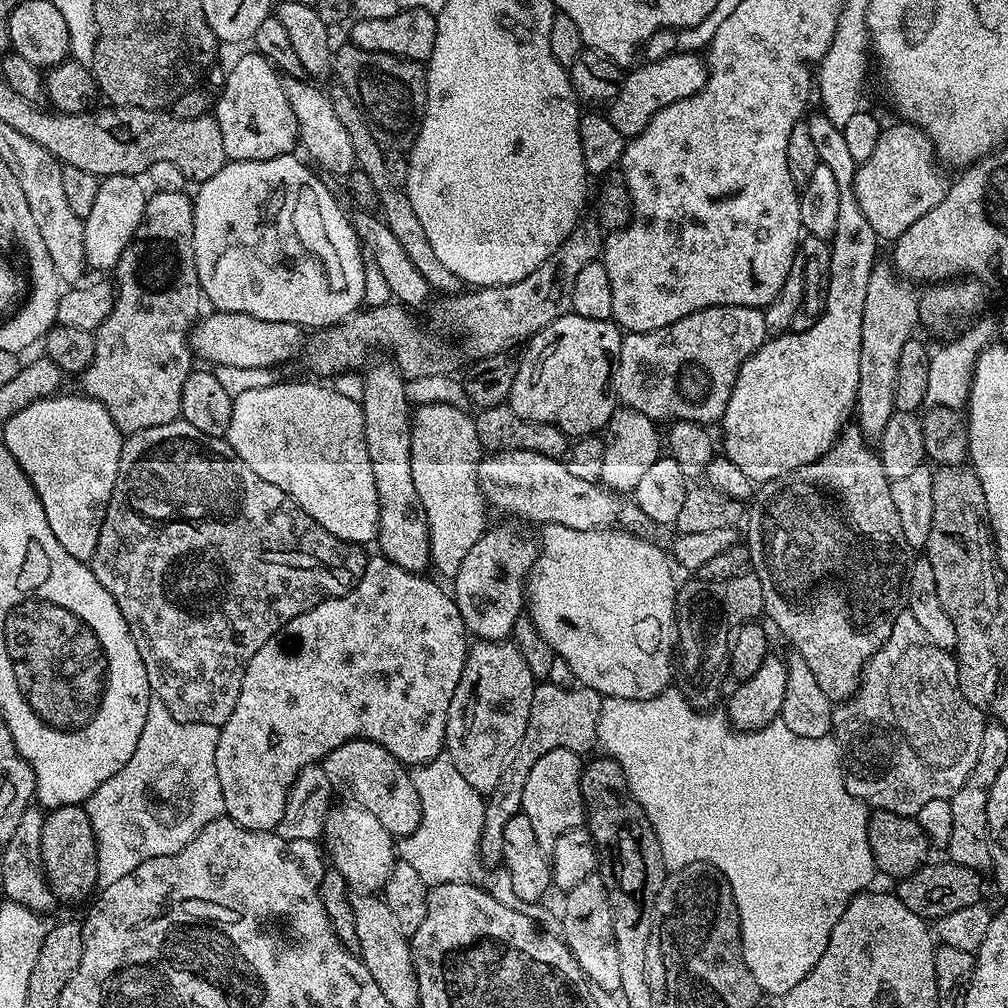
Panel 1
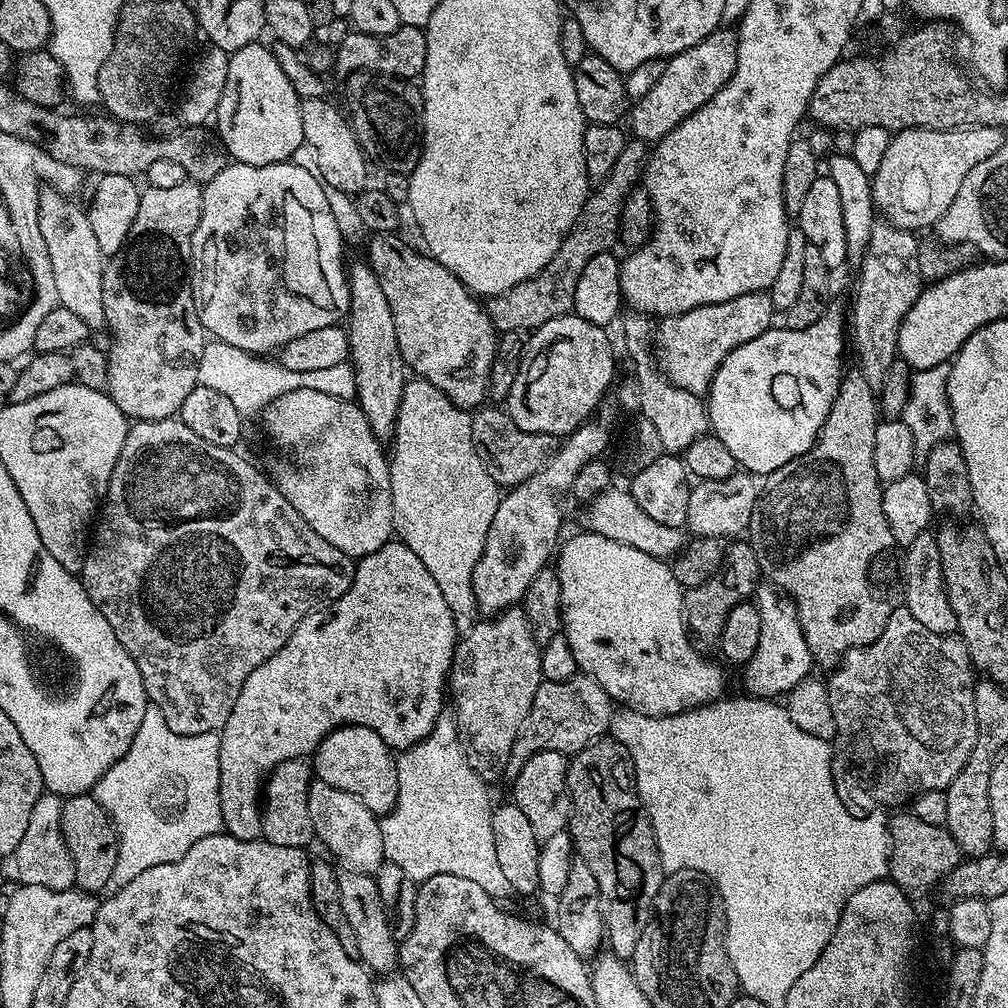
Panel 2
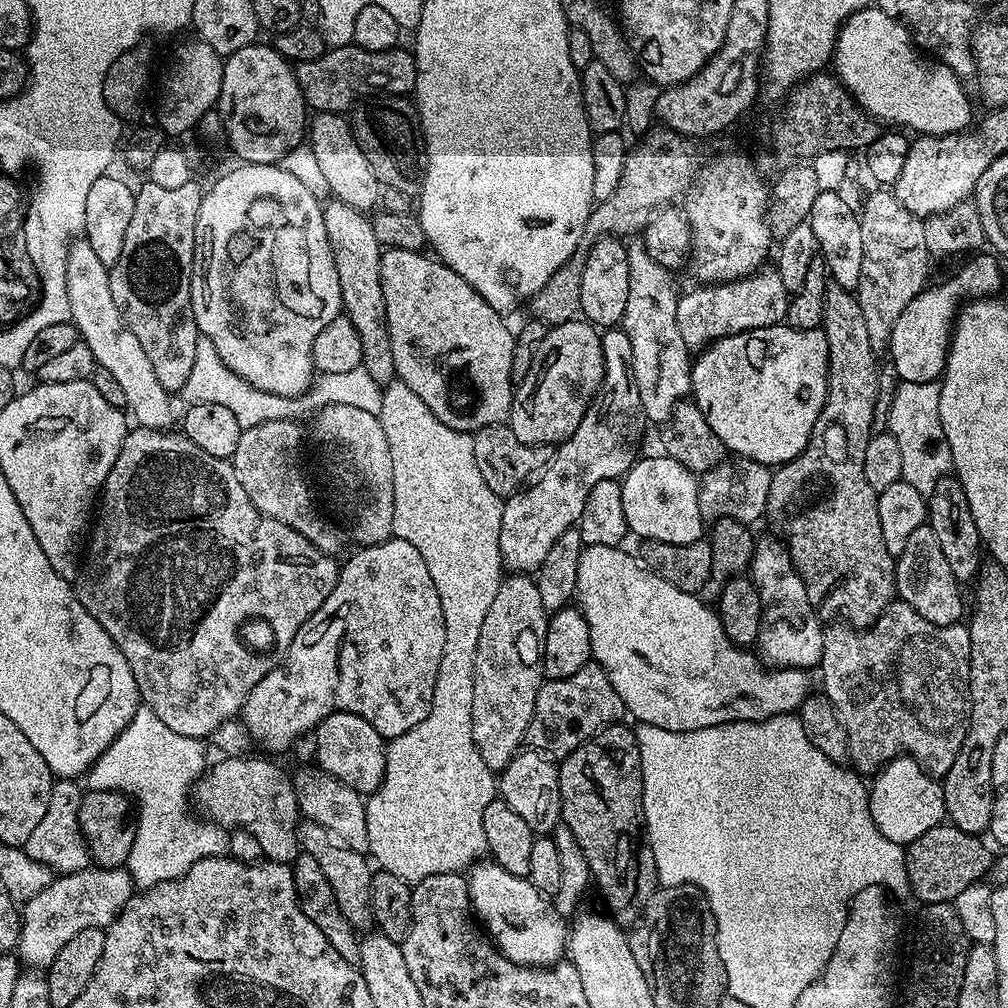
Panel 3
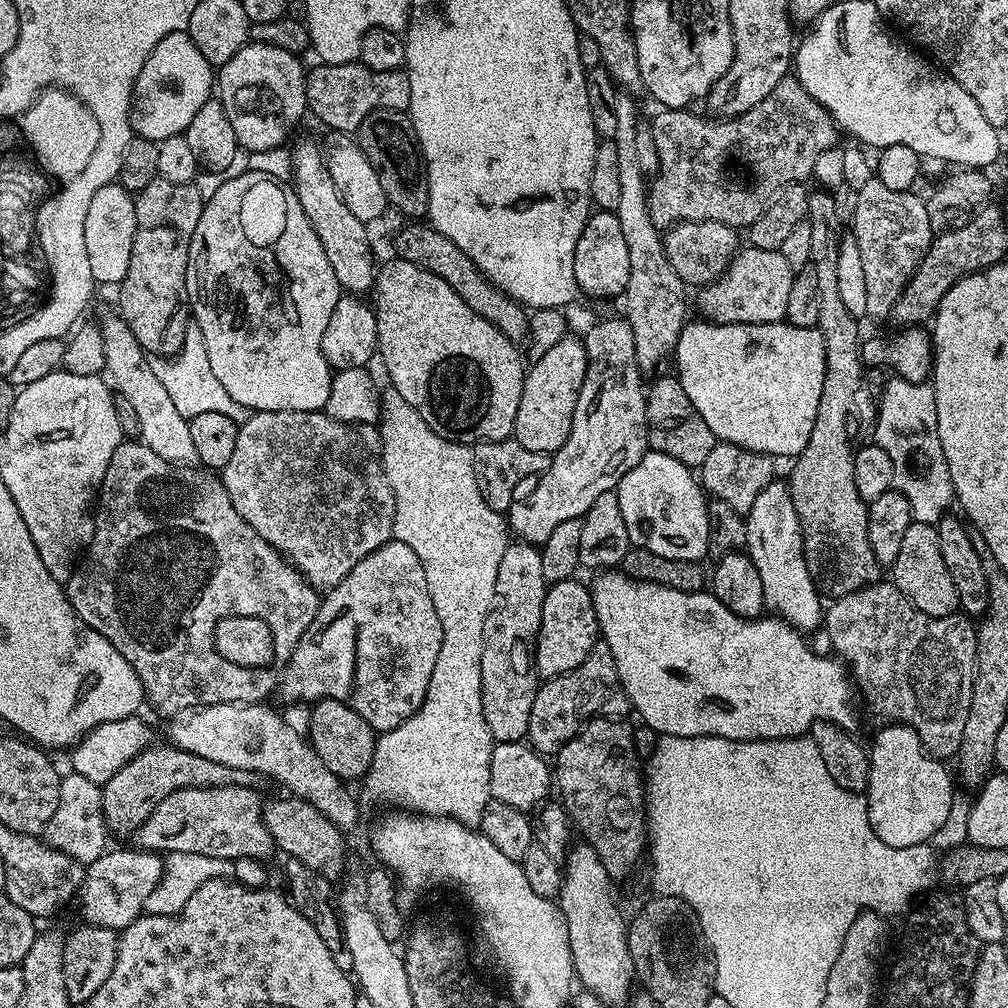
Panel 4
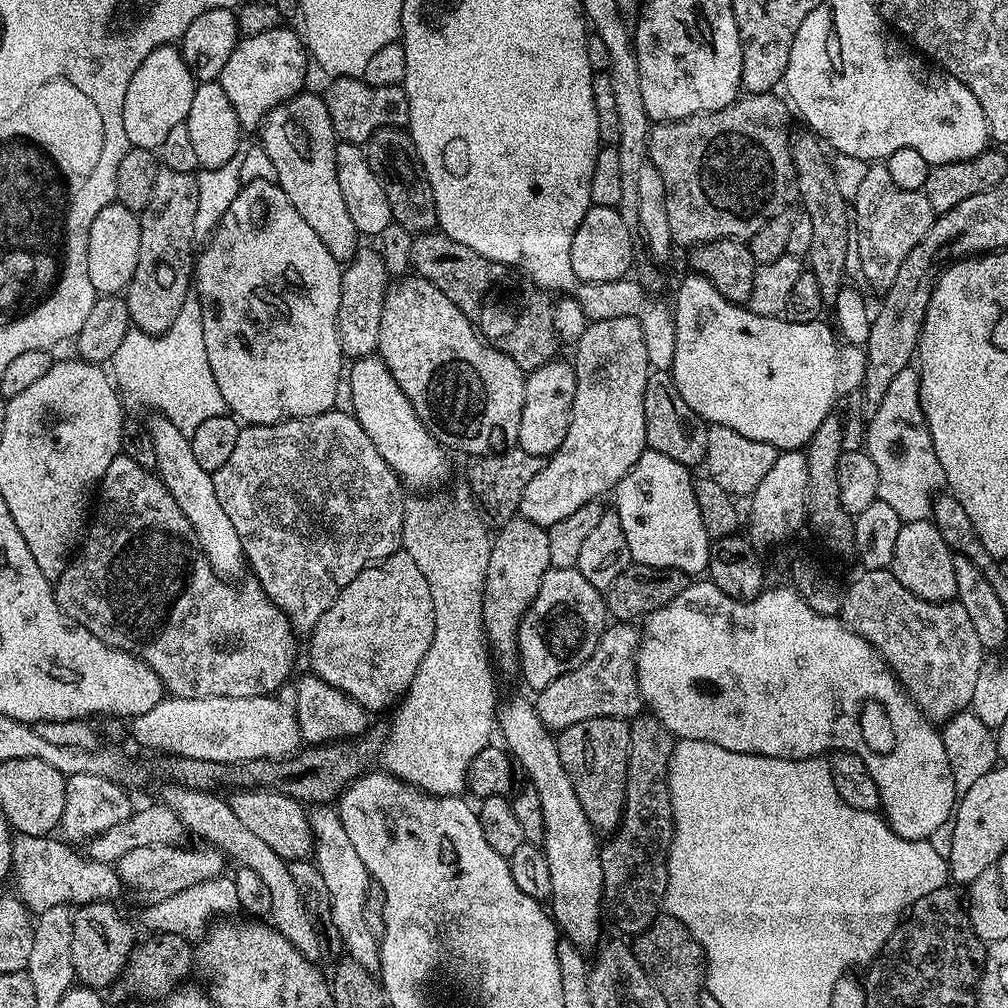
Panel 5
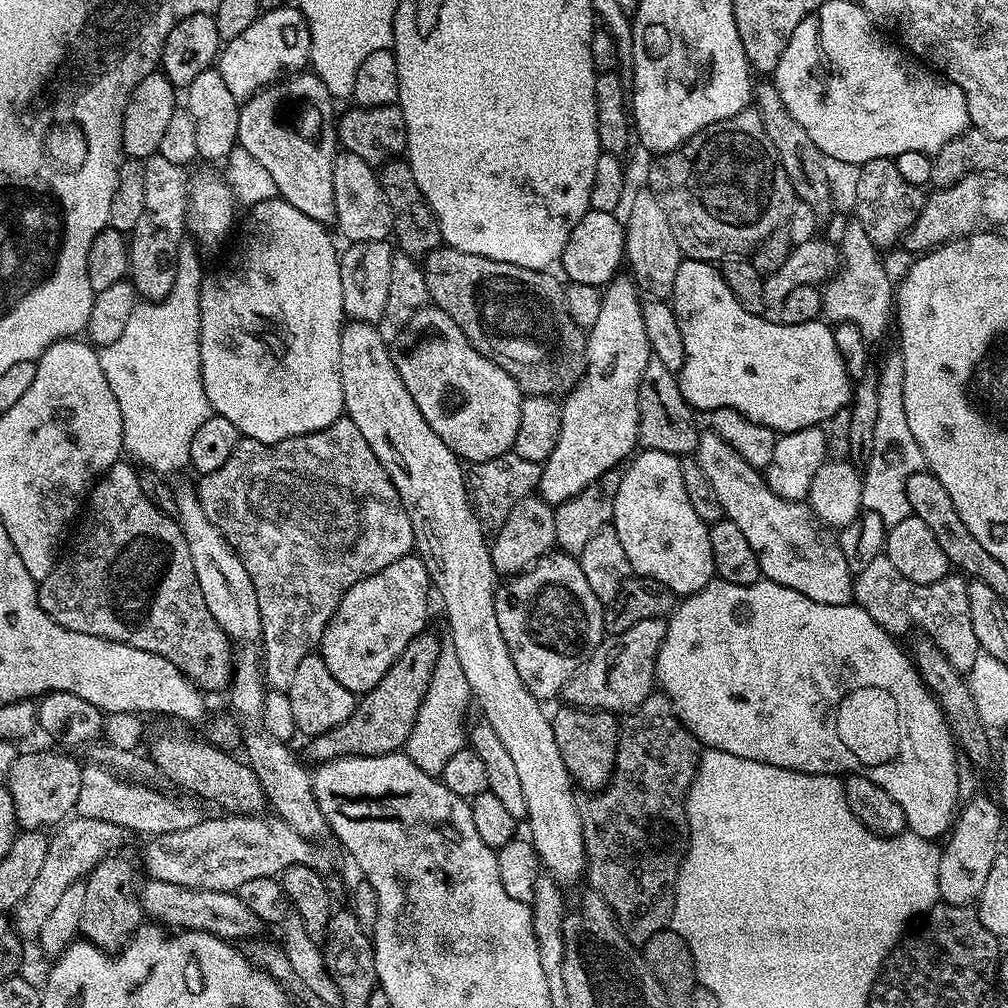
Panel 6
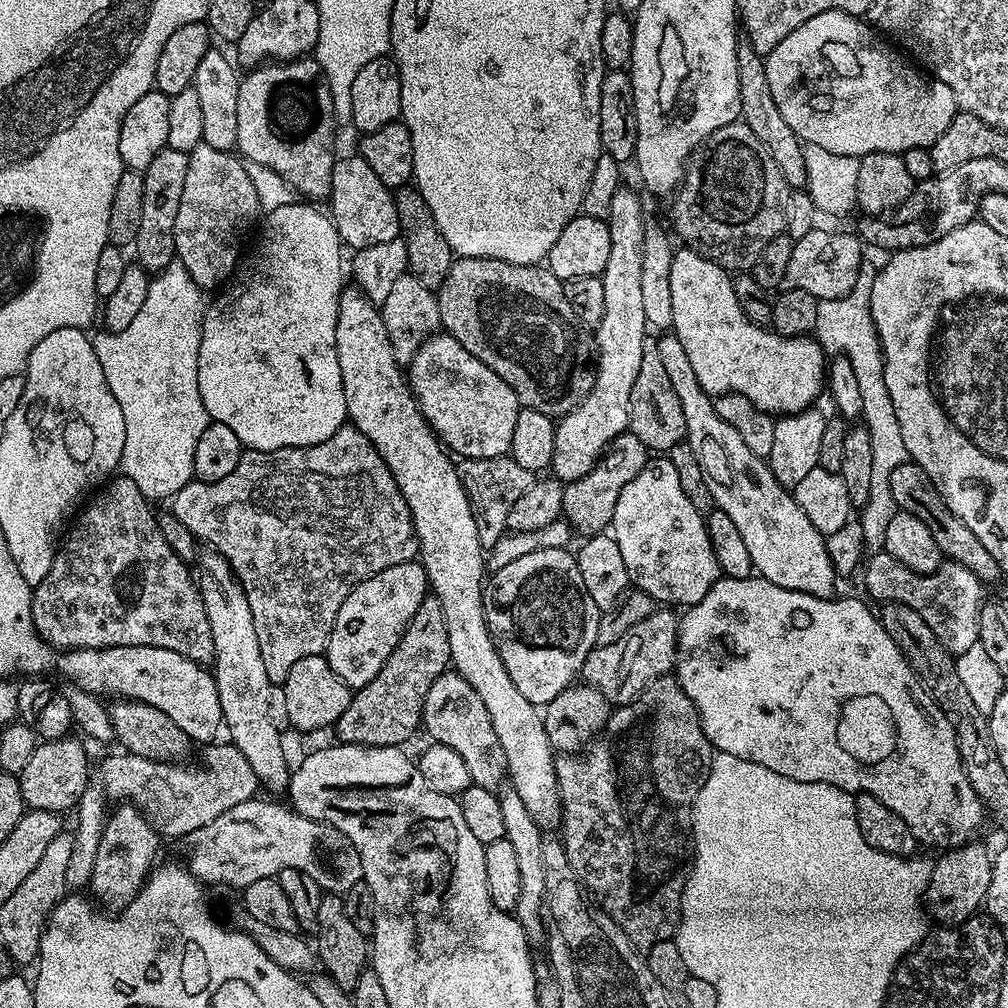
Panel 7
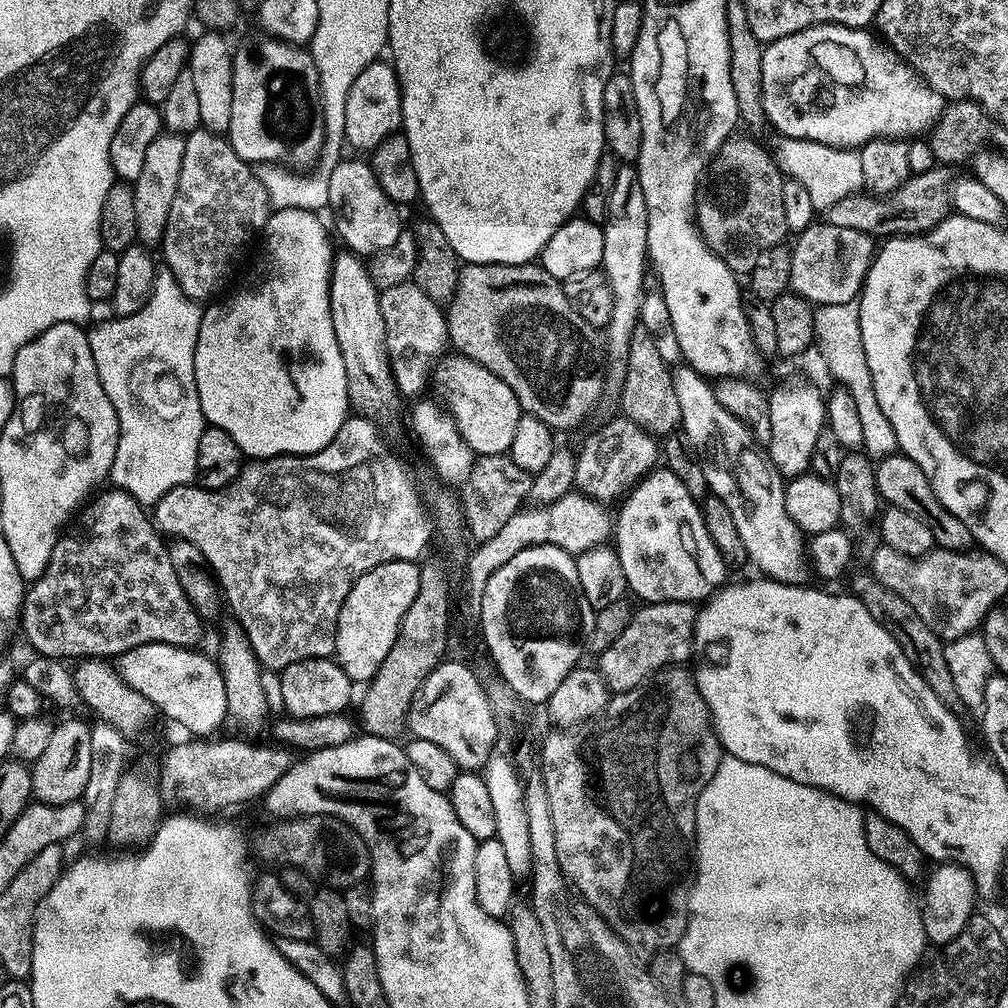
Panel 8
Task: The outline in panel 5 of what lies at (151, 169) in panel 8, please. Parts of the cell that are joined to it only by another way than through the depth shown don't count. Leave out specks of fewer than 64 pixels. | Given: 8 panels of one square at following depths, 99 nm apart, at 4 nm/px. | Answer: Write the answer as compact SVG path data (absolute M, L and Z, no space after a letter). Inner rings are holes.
M161 167L154 178L154 194L150 194L150 202L139 213L140 245L138 246L138 266L134 266L134 278L128 283L126 299L133 325L151 336L159 336L178 318L178 310L182 310L182 302L190 293L194 284L194 216L198 211L198 182L195 175L182 170L170 170Z

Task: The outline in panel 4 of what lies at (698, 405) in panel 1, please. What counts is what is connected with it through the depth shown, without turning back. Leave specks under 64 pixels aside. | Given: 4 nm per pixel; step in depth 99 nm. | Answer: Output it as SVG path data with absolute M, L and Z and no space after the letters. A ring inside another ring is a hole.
M744 246L717 280L703 285L699 315L714 324L778 324L784 320L794 269L782 254Z

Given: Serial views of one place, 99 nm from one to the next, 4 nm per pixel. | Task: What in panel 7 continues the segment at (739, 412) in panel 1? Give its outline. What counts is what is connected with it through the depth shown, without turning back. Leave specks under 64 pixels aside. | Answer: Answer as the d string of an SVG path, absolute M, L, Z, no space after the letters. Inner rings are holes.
M687 246L681 249L673 255L670 266L670 302L674 306L672 328L690 357L690 367L702 390L713 398L737 392L750 398L750 402L763 412L773 414L805 412L813 407L820 391L826 388L826 353L820 341L811 335L779 336L767 327L750 322L742 306L738 306L738 298L734 298L732 276L717 261L707 260Z

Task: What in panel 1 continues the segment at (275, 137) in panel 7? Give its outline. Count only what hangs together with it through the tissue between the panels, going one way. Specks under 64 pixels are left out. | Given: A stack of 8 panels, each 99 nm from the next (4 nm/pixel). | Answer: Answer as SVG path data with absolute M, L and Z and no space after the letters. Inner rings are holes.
M373 363L363 373L364 393L359 401L364 415L370 470L374 474L374 486L378 486L380 521L374 544L375 547L380 547L377 548L379 555L394 562L394 566L402 566L402 570L423 573L424 567L426 569L429 567L432 555L428 523L418 492L414 490L414 476L410 474L410 434L413 413L410 411L410 401L404 389L405 377L395 363L387 363L376 365Z

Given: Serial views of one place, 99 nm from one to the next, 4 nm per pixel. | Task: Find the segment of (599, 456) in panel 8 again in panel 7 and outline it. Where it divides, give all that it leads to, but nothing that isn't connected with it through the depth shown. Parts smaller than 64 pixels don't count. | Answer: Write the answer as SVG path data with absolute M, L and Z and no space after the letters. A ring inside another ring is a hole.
M623 432L618 439L613 440L610 450L597 460L596 465L582 478L569 480L563 485L562 516L567 520L573 533L587 538L603 533L611 525L614 518L614 506L618 506L618 494L626 490L626 485L648 464L650 453L648 447L634 433Z

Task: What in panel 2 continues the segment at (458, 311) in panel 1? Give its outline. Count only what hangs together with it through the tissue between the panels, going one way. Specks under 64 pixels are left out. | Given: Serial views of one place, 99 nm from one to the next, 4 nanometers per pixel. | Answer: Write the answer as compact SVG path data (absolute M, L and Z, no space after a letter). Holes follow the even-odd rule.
M635 138L625 143L622 154L618 154L618 162L614 162L614 170L601 182L589 191L588 201L582 206L578 218L572 229L566 234L558 254L534 274L534 278L526 278L526 282L518 282L501 296L493 296L487 301L488 316L497 333L524 332L531 333L541 328L559 316L566 316L572 312L574 289L578 286L578 278L582 270L590 263L594 254L611 252L617 247L620 239L620 215L626 198L641 183L646 172L646 161L650 155L645 141Z

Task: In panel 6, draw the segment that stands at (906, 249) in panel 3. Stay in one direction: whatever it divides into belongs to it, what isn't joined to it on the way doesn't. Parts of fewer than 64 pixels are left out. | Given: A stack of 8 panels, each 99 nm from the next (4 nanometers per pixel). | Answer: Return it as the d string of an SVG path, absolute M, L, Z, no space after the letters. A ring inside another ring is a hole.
M874 158L870 162L859 165L855 219L862 222L866 234L870 234L870 242L880 250L885 250L891 244L899 245L902 237L912 223L918 218L920 207L926 196L921 188L906 182L902 174L898 174L898 166L892 158Z

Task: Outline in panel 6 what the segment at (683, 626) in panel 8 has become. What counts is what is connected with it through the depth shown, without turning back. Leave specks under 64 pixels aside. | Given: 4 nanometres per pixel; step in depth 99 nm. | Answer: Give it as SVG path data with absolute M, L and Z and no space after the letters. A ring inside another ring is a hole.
M646 618L642 622L634 622L634 626L622 630L622 634L605 635L600 645L588 655L588 661L564 683L563 703L574 708L613 714L635 712L641 702L653 695L656 659L667 629L663 619Z

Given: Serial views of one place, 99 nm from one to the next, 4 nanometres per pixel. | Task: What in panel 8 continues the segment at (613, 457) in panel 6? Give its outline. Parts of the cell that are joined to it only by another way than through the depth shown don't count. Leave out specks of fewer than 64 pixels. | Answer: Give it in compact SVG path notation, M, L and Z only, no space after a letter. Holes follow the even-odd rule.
M624 162L617 167L614 186L608 195L608 217L603 222L604 241L602 242L602 271L608 277L614 294L614 311L610 314L610 322L606 329L606 348L609 353L627 353L629 336L640 321L640 304L646 295L644 288L644 268L649 267L648 243L646 230L648 229L648 215L646 214L646 194L642 194L642 182L638 182L638 170L635 163Z

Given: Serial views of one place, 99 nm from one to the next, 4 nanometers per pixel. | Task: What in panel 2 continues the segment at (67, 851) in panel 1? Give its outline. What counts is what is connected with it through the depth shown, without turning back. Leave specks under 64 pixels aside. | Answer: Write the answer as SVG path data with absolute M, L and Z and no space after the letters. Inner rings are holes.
M95 795L70 796L64 800L62 834L66 838L66 850L70 850L74 866L75 887L93 894L103 893L103 888L112 884L114 866L118 863L118 838L112 820L106 810L102 810Z

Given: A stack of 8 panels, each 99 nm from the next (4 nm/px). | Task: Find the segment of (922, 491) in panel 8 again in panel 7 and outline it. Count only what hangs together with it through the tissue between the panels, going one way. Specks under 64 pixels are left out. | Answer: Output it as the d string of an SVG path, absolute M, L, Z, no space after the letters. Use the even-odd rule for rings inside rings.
M911 462L898 466L898 470L890 474L890 492L894 494L894 502L899 511L914 514L914 518L919 518L930 529L930 534L934 537L934 542L938 542L938 550L945 561L966 566L966 570L970 570L970 574L974 574L986 586L992 586L996 579L1001 579L1000 567L998 562L994 562L990 550L986 550L986 546L978 542L974 530L970 530L970 526L966 526L966 522L962 522L962 518L958 518L954 510L950 510L950 506L946 506L922 466Z

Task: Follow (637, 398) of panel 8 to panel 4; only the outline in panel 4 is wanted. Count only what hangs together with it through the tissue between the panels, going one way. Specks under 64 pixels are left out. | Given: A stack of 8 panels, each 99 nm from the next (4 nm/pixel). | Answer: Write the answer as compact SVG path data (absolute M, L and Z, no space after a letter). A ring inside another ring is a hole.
M675 375L660 377L647 389L648 405L648 446L653 452L670 454L670 458L678 458L687 468L699 469L702 462L710 455L717 444L715 434L702 422L702 414L694 410L690 398L686 398L686 390L682 390L682 382Z

